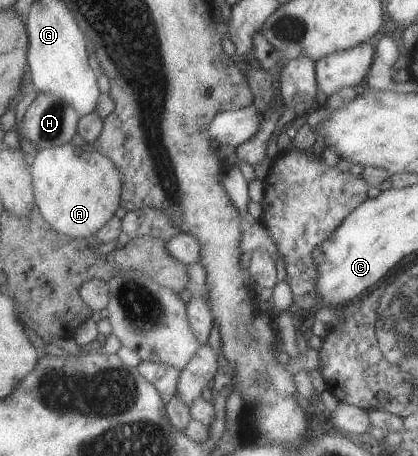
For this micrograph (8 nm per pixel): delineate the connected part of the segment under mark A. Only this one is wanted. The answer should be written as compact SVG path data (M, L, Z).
M66 143L59 147L42 149L34 155L29 173L35 207L54 231L70 238L84 239L95 234L114 216L120 202L120 177L109 159L97 153L90 143L80 147Z

